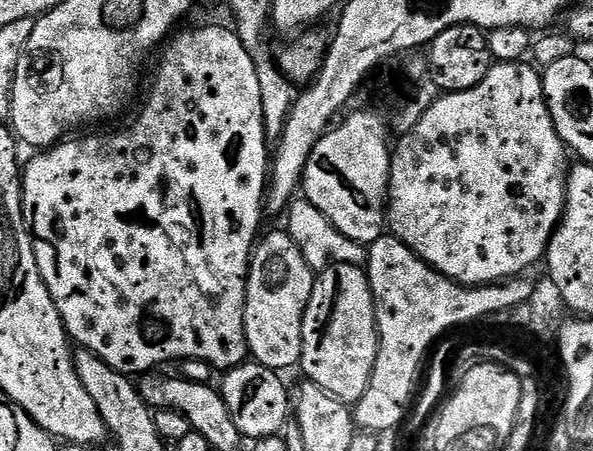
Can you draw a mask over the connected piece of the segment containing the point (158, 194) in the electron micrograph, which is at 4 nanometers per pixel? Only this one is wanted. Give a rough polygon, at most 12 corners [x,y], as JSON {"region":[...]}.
{"region":[[232,27],[126,132],[23,168],[43,282],[115,371],[250,359],[271,140]]}

